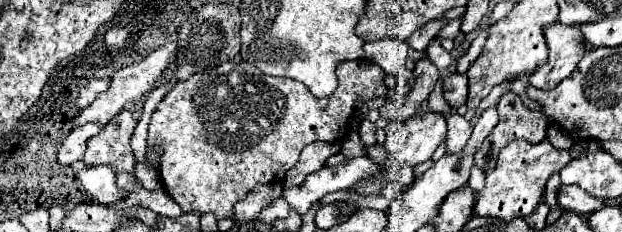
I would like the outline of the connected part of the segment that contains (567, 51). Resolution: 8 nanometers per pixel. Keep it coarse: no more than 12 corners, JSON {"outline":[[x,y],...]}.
{"outline":[[578,25],[544,29],[548,63],[528,81],[552,89],[568,77],[586,41]]}

